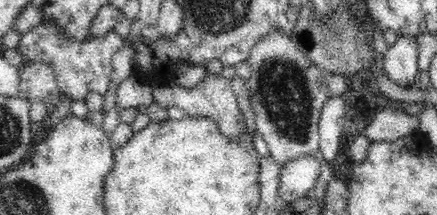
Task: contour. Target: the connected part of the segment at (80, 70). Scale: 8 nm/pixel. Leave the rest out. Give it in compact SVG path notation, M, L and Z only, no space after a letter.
M42 22L40 26L22 35L17 49L23 53L26 62L42 62L55 73L56 84L61 93L69 100L85 100L91 92L103 96L109 91L113 73L111 58L127 44L127 39L119 36L114 30L100 37L89 37L84 41L73 41L67 33L51 22Z

